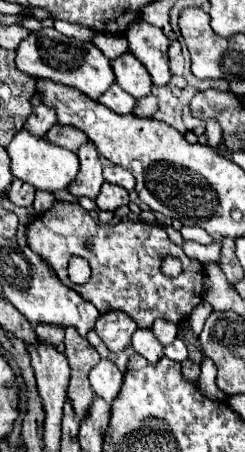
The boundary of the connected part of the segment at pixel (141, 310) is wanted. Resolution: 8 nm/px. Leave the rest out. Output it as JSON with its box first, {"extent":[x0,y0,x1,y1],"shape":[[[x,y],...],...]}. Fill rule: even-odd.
{"extent":[26,202,202,328],"shape":[[[56,202],[48,212],[40,214],[26,226],[28,246],[42,256],[62,284],[76,290],[84,300],[92,302],[100,314],[122,310],[138,328],[152,328],[156,318],[182,324],[194,306],[202,302],[202,266],[190,260],[180,246],[168,240],[164,228],[142,220],[120,220],[118,224],[96,224],[80,204]],[[82,256],[92,268],[90,282],[72,284],[68,278],[68,260]],[[166,256],[176,256],[182,262],[182,274],[168,278],[160,266]]]}

